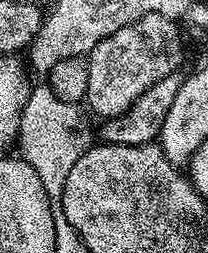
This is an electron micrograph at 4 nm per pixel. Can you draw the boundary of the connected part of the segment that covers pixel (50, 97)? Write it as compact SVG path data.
M42 84L31 89L21 115L16 145L18 151L20 150L19 155L37 170L50 205L52 208L58 208L58 212L64 212L64 184L68 175L92 142L89 130L82 124L80 109L78 104L64 102L62 98L58 98L48 84Z

